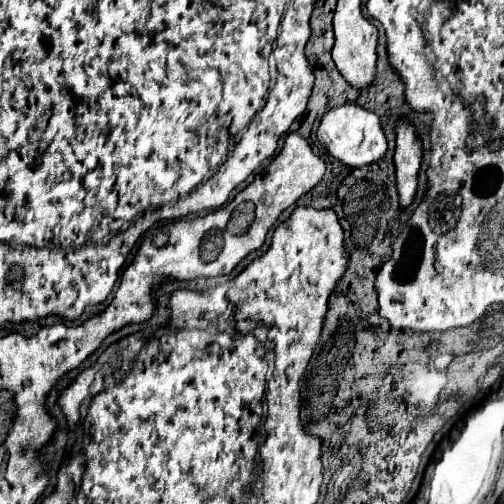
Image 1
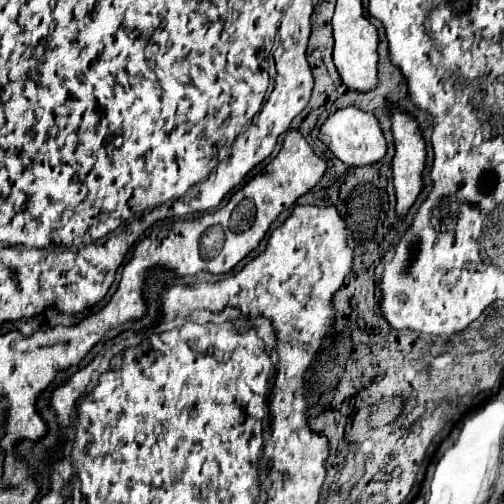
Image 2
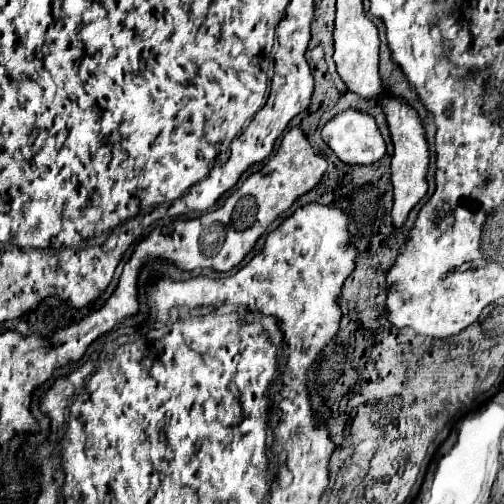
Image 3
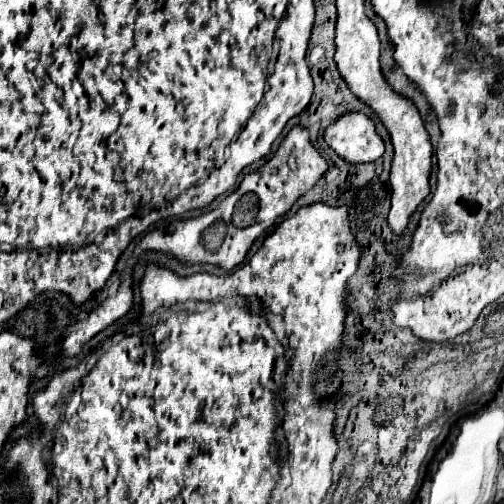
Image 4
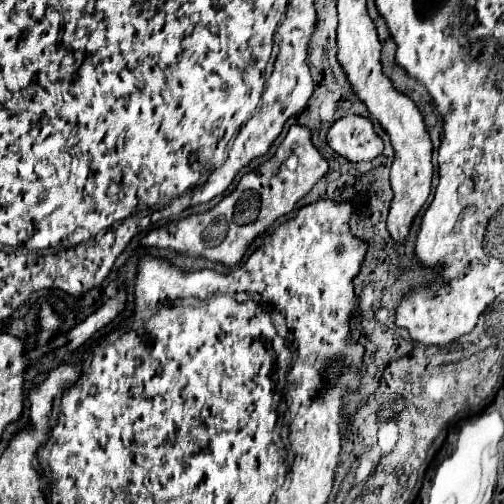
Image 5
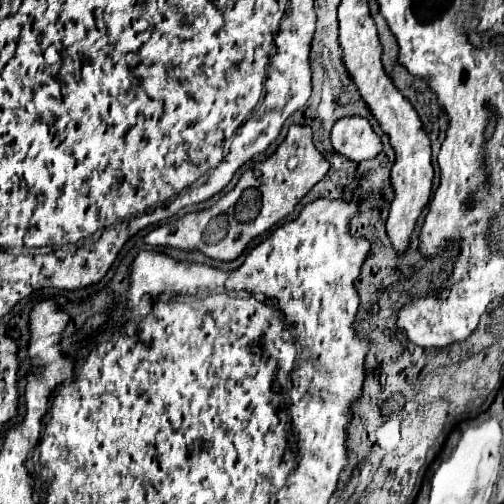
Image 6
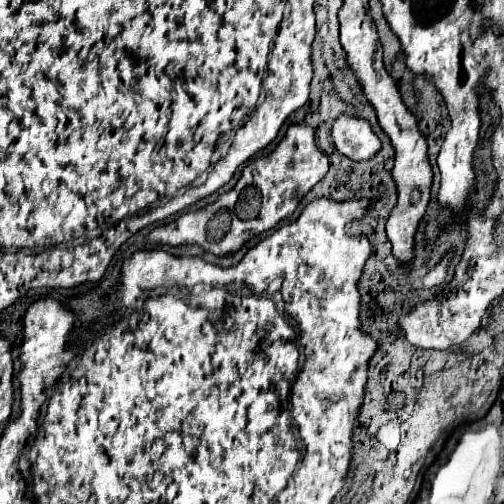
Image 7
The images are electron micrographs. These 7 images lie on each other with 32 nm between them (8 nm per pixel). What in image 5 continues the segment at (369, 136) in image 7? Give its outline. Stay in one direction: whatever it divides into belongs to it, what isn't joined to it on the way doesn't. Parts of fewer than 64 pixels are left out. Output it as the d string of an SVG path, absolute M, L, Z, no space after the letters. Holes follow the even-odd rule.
M342 118L340 122L334 122L328 130L326 142L338 156L350 162L374 160L384 150L384 144L380 136L374 132L370 120Z

